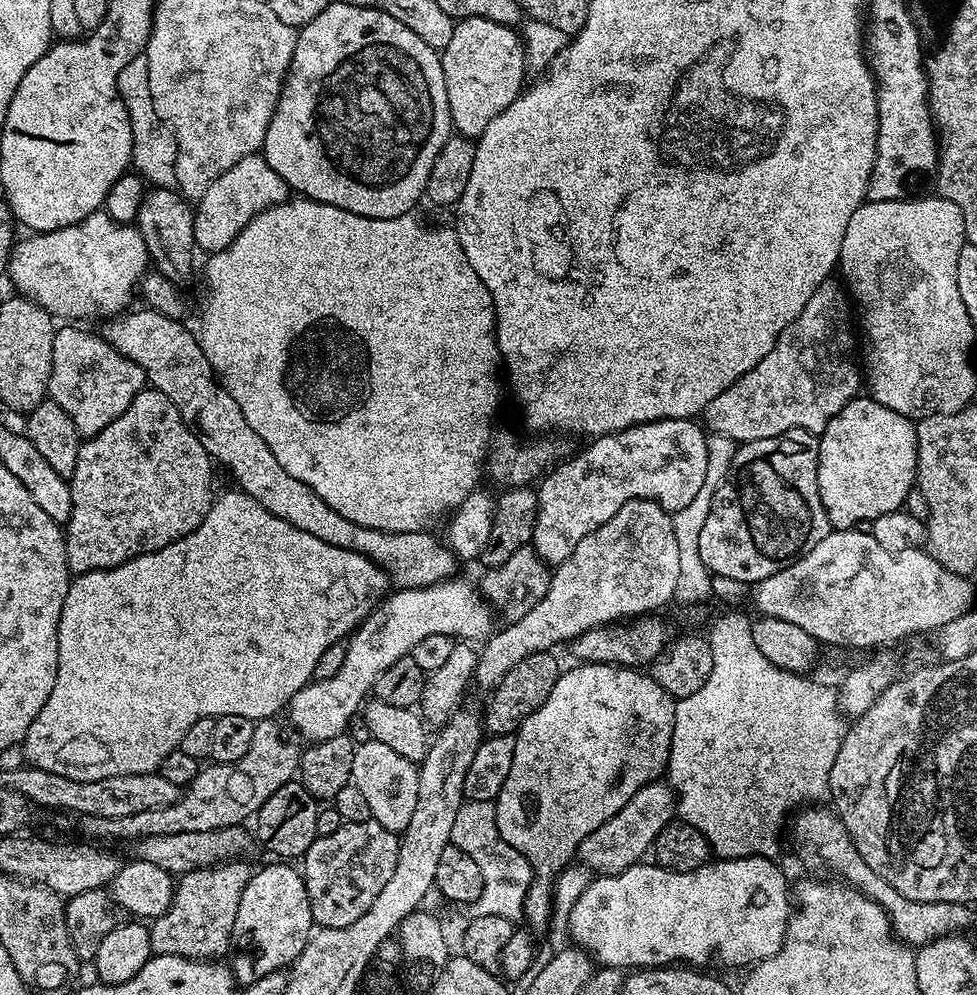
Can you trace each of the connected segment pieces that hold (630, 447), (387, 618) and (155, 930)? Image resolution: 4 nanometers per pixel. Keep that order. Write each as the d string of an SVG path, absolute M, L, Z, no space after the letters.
M695 419L655 420L645 424L635 424L621 432L611 432L609 436L598 436L591 441L589 448L581 450L577 456L568 461L557 463L539 481L535 489L538 498L538 514L534 522L531 548L538 558L549 566L566 562L570 554L578 547L578 542L598 526L606 526L622 506L631 500L656 500L667 510L677 512L682 506L690 506L690 502L698 494L702 481L706 479L706 432Z
M460 579L444 580L441 584L435 584L429 588L401 588L381 600L380 605L369 614L368 619L363 621L355 632L351 633L350 639L347 641L348 649L346 658L342 662L342 670L338 670L338 674L334 678L313 679L306 686L302 686L302 690L298 690L286 705L288 720L296 727L301 741L317 744L326 738L345 735L346 729L352 724L354 717L361 711L362 705L375 689L378 676L384 670L390 670L390 666L394 666L394 662L411 654L414 646L418 646L418 642L422 642L422 638L428 638L430 634L446 634L460 642L483 642L492 635L494 631L493 609L473 585L471 588L466 581Z
M221 862L210 868L185 872L175 881L172 901L166 911L151 921L150 946L157 956L177 956L187 960L215 961L232 948L234 918L238 902L253 869L244 862Z

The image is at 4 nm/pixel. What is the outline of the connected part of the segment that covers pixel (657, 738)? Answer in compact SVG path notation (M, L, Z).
M577 663L575 667L569 672L568 669L561 671L558 682L554 682L554 690L550 690L550 698L546 698L546 702L542 702L542 706L516 729L510 778L506 778L506 786L502 786L494 801L498 834L524 855L533 873L539 877L528 889L523 914L523 919L528 920L527 927L536 934L550 924L549 881L573 863L580 843L594 834L602 822L614 818L638 790L665 775L674 734L676 700L662 690L647 671L613 664Z

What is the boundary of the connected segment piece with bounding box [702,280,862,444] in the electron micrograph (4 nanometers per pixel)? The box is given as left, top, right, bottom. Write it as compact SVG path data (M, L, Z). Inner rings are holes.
M834 280L825 281L822 286L810 296L810 301L806 302L806 306L802 308L801 314L790 324L786 326L785 330L782 330L782 334L775 340L774 346L771 347L770 352L766 354L766 358L762 358L761 362L758 362L758 366L751 368L742 378L734 381L730 387L722 392L717 398L714 398L708 403L707 407L702 413L702 418L705 427L711 432L722 434L724 437L730 437L738 444L748 443L750 441L761 440L762 438L776 437L778 434L785 433L786 430L802 429L811 433L812 435L819 436L824 432L826 426L829 424L830 418L834 414L838 413L842 406L849 403L849 401L856 398L857 394L862 388L862 372L858 370L857 364L854 362L854 326L850 324L850 318L852 319L852 308L850 305L849 297L845 292L845 289Z

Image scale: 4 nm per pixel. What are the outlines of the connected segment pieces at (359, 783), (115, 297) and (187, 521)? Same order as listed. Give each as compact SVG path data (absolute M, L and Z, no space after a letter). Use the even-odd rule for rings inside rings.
M370 739L356 747L351 767L351 783L368 802L371 819L399 834L409 825L415 803L418 802L418 772L413 761L395 753L387 744Z
M101 210L90 214L82 222L74 222L65 228L53 232L28 234L28 237L17 239L12 257L8 259L7 279L12 279L12 284L17 293L33 300L42 306L53 317L65 316L68 322L84 322L87 316L104 316L111 318L123 313L128 304L137 295L140 279L149 271L150 261L144 240L140 231L131 223L120 223Z
M145 386L110 426L87 437L80 445L74 474L68 480L72 509L64 528L64 545L69 573L116 568L135 556L162 550L162 546L193 532L206 518L214 499L212 468L212 457L184 423L182 414L178 414L178 406L157 388Z

